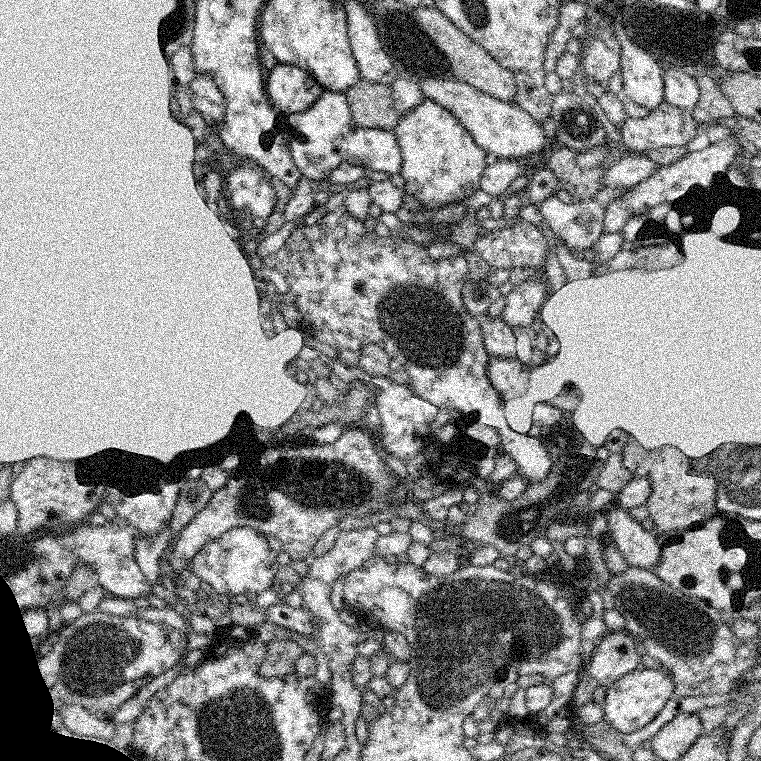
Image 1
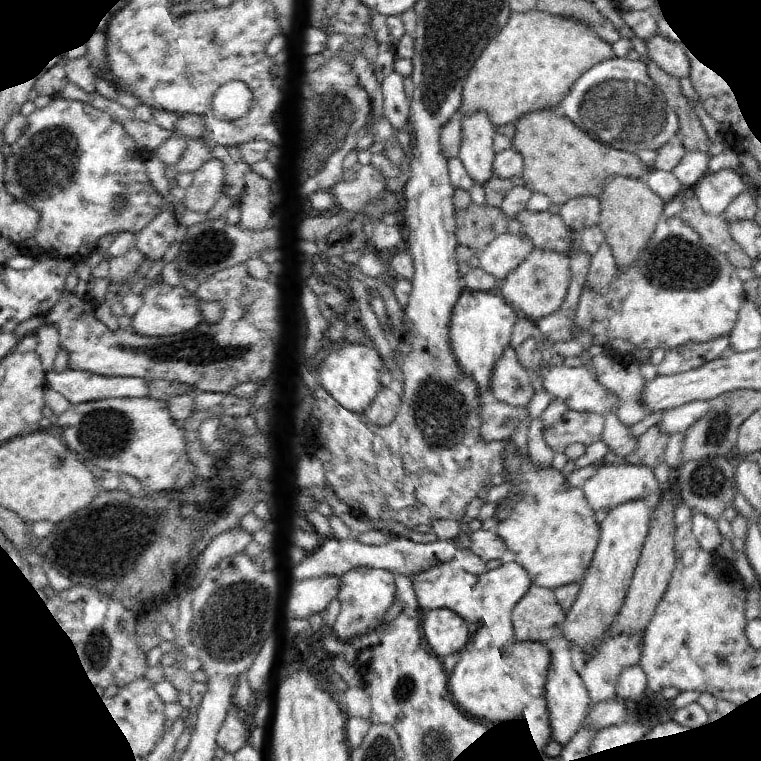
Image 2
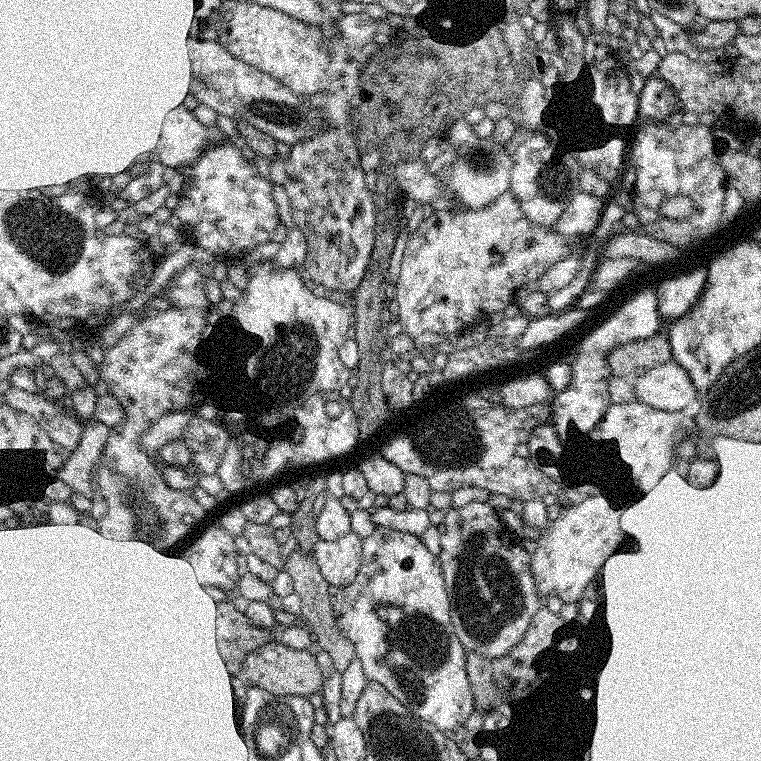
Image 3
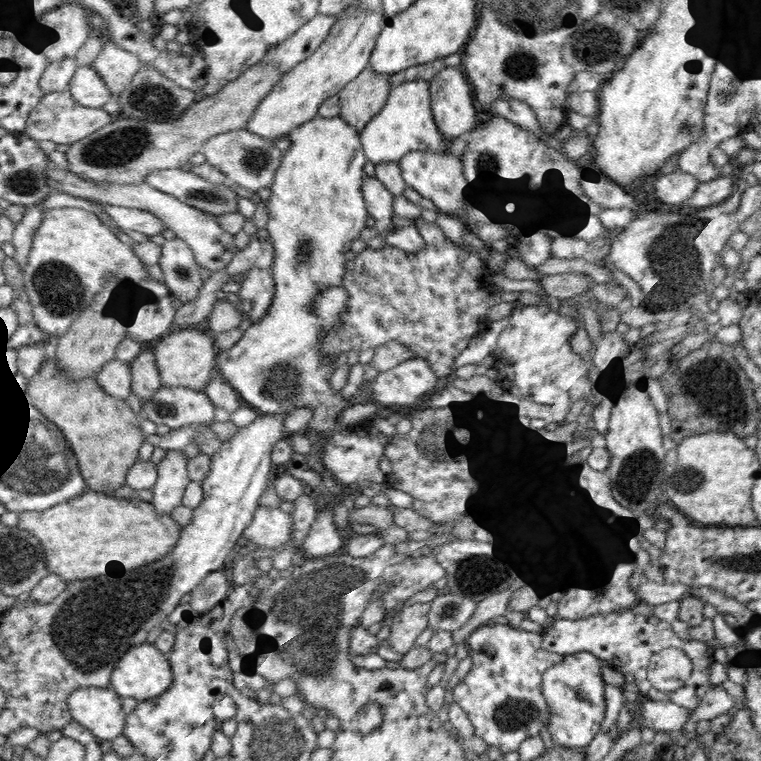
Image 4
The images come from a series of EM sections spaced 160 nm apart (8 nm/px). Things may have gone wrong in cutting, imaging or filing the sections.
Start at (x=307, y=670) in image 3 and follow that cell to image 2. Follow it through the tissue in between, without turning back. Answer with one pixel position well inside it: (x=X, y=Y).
(x=631, y=204)

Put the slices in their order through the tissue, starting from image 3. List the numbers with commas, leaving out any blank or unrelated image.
3, 1, 2, 4

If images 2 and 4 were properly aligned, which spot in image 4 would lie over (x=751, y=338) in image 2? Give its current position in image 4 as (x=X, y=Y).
(x=44, y=198)

